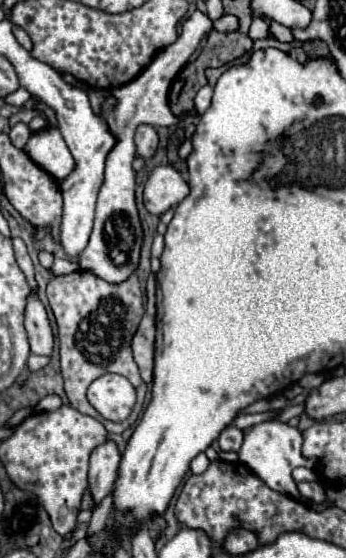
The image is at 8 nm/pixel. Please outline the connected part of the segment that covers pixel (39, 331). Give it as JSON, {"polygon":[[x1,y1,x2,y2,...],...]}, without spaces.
{"polygon":[[30,293,26,299,26,311,24,311,24,327,28,333,30,349,36,355,50,355,54,347,54,337,52,337,52,327,46,315,46,309,38,295]]}

